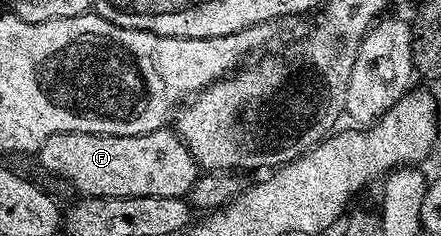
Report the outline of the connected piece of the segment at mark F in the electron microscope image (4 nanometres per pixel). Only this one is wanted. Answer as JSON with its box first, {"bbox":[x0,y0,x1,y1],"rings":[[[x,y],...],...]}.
{"bbox":[37,128,201,198],"rings":[[[164,128],[137,136],[61,132],[49,136],[37,151],[49,170],[68,178],[81,195],[94,198],[183,198],[190,195],[201,167],[174,129]]]}

